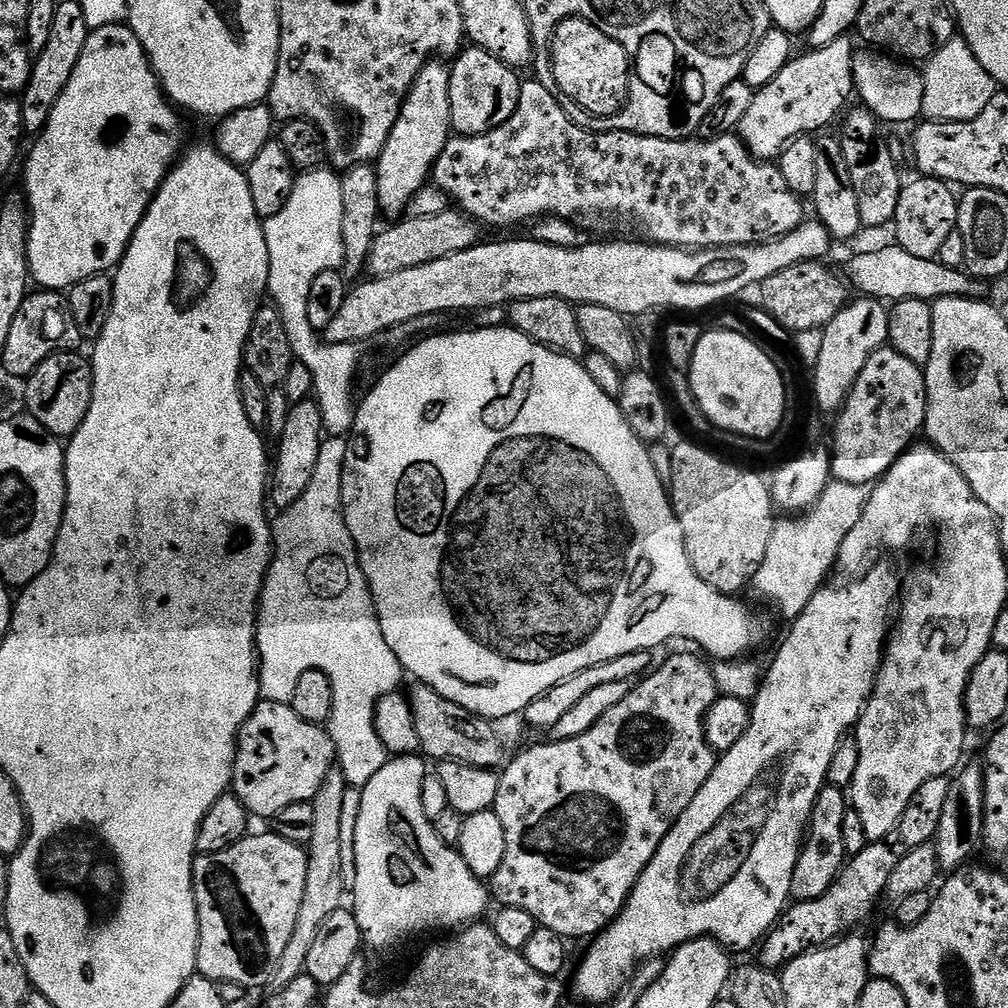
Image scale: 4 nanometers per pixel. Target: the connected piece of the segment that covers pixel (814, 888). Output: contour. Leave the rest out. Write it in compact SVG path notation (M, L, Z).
M826 786L818 794L818 798L814 802L814 810L808 819L804 842L800 845L798 862L794 866L794 878L790 878L790 897L793 901L822 898L822 894L826 894L826 890L830 890L832 883L840 876L840 869L846 863L842 846L842 822L846 819L848 811L850 811L850 800L845 789Z

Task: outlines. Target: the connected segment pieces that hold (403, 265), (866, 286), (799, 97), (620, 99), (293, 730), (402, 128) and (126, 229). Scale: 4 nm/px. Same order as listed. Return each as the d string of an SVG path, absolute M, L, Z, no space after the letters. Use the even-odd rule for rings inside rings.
M459 210L408 216L389 224L392 225L388 229L385 227L377 231L374 246L370 246L367 271L373 277L398 274L398 270L410 270L410 266L426 266L426 262L438 262L438 258L446 258L446 254L458 254L458 250L473 248L482 240L481 225Z
M899 246L875 251L874 254L856 254L848 264L846 280L853 289L856 288L864 296L873 296L876 300L909 300L918 298L935 302L946 298L972 298L977 295L977 281L967 271L950 266L942 266L939 259L927 260L914 258L914 254L906 254Z
M843 36L830 42L830 46L812 48L801 56L800 53L793 55L792 60L782 66L772 81L753 91L750 110L746 110L742 117L738 135L754 159L761 162L775 161L781 150L794 138L819 133L827 129L824 128L827 124L837 123L838 117L849 107L848 99L854 96L854 46L850 41L848 36Z
M580 17L564 19L552 36L552 77L557 91L592 116L616 116L627 104L632 75L628 52L621 44Z
M261 699L236 737L236 761L232 767L231 791L253 817L275 818L279 812L286 810L286 806L294 806L294 802L312 801L318 794L318 786L326 782L326 774L336 763L336 747L321 725L298 718L291 704Z
M429 62L413 82L400 108L398 122L394 122L386 146L374 162L378 174L378 202L385 217L400 218L407 213L408 203L429 183L432 168L452 135L450 68L444 62Z
M127 23L89 31L82 58L24 164L22 191L30 217L28 270L41 289L67 290L91 276L111 273L119 265L160 183L185 147L179 115L160 87L142 42Z

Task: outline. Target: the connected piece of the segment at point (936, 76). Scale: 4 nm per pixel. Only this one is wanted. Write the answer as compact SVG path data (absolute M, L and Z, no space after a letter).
M962 38L953 39L951 44L942 46L942 50L938 50L923 65L922 73L925 93L921 110L924 120L941 120L947 124L973 120L982 114L982 110L986 110L990 98L994 98L998 91L990 74L986 74L986 69L982 67L982 62L974 58L974 50L970 50Z

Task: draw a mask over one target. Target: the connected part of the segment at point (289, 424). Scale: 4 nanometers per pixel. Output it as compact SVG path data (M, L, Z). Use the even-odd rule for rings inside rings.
M309 398L291 405L288 409L286 426L278 434L280 449L274 452L274 475L270 480L270 504L276 510L294 506L302 494L306 494L306 486L310 486L310 477L314 475L314 465L318 462L318 450L326 439L322 410L315 399Z

